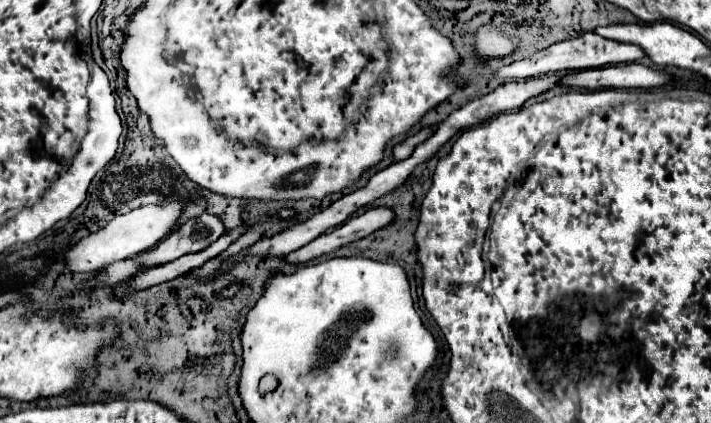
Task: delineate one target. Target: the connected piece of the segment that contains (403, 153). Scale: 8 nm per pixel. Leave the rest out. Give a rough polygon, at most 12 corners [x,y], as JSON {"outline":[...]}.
{"outline":[[437,125],[425,127],[393,145],[393,161],[407,159]]}

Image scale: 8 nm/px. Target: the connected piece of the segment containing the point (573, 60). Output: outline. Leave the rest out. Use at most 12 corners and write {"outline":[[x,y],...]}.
{"outline":[[597,33],[555,43],[499,77],[599,69],[645,57],[633,43]]}

